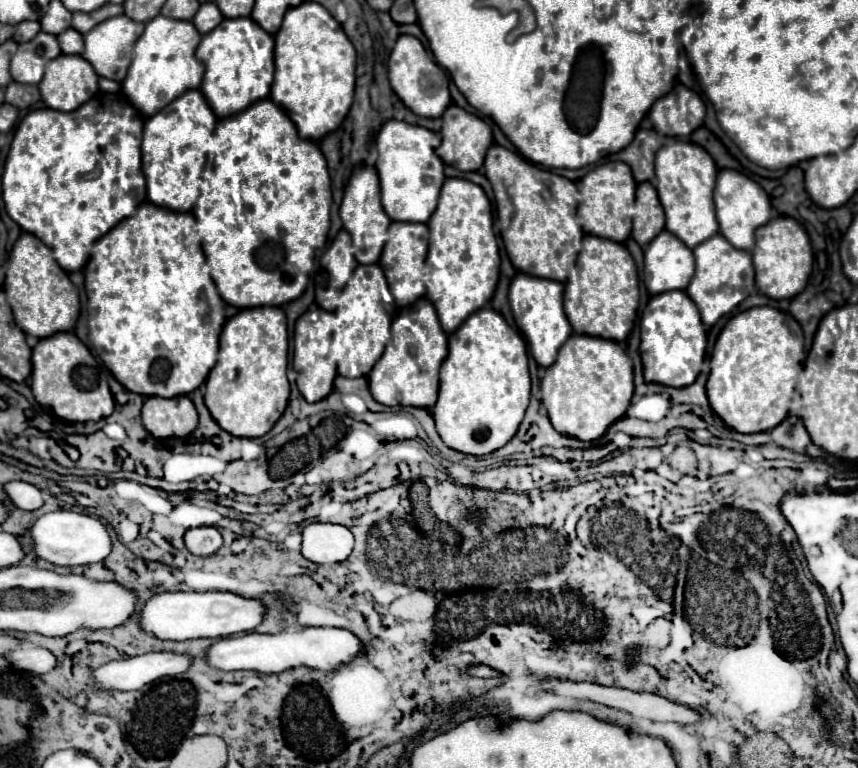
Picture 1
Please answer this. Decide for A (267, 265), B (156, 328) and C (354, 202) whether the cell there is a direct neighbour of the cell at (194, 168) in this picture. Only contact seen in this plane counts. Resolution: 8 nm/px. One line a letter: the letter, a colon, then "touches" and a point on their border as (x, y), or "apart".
A: touches (204, 168)
B: touches (159, 205)
C: apart

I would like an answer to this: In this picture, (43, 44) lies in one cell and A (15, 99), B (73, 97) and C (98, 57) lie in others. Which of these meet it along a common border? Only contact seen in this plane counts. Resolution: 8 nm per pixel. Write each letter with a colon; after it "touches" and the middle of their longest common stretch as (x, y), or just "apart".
A: touches (24, 84)
B: touches (45, 67)
C: apart

